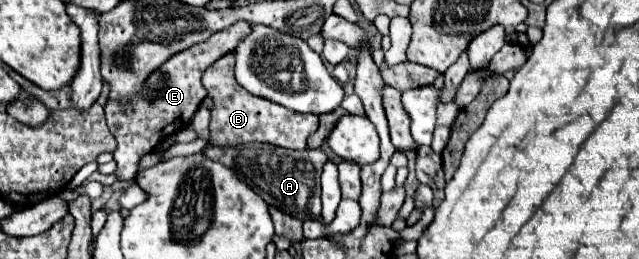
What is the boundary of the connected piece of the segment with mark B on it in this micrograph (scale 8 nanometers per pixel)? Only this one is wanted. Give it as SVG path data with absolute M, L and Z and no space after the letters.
M228 53L210 65L202 77L208 95L214 101L210 119L210 143L218 147L232 147L250 141L270 143L284 149L306 149L306 139L318 129L318 115L294 113L268 99L254 97L244 91L234 79L234 55Z

